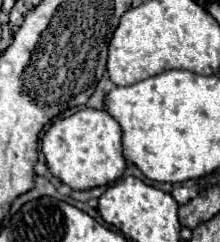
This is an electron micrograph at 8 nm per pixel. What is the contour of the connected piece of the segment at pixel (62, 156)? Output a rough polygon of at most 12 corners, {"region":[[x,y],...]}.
{"region":[[85,108],[41,140],[51,174],[73,190],[127,166],[121,128]]}

